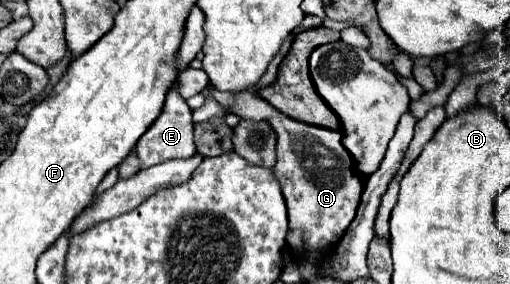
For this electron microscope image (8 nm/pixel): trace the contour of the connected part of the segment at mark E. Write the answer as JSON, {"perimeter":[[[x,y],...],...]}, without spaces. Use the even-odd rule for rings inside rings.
{"perimeter":[[[178,80],[172,84],[172,88],[166,94],[166,102],[164,108],[160,112],[160,116],[154,120],[154,124],[146,130],[146,134],[138,140],[136,144],[136,156],[140,160],[140,168],[150,168],[152,164],[160,164],[172,158],[190,158],[196,154],[196,146],[192,140],[192,110],[188,108],[186,100],[180,96],[178,92]]]}

